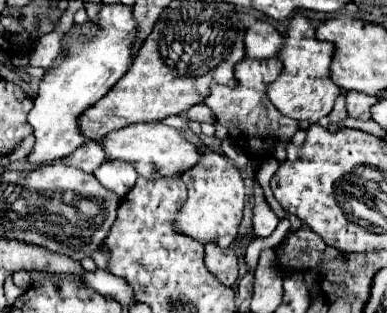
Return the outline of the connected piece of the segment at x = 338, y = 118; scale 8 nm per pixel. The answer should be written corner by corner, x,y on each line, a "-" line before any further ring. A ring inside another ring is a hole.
341,93
339,97
337,97
337,101
335,101
335,107
333,107
333,111
329,113
329,121
331,123
341,123
341,121
345,121
349,115
347,115
347,111
345,111
345,95

